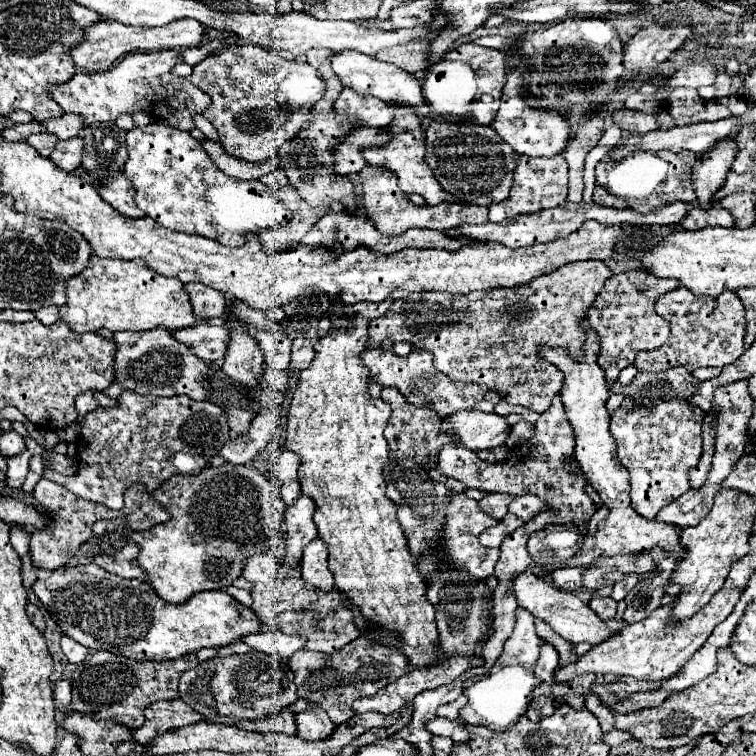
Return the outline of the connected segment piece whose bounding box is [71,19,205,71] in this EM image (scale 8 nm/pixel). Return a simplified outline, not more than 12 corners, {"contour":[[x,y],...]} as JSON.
{"contour":[[195,19],[165,27],[97,21],[83,29],[71,59],[107,71],[135,49],[199,47]]}

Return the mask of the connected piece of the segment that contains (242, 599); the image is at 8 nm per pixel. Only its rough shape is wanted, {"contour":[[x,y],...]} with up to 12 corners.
{"contour":[[227,589],[231,597],[239,603],[251,607],[251,591],[237,589]]}

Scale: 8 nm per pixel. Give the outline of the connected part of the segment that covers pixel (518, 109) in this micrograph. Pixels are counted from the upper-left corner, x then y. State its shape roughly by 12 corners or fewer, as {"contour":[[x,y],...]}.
{"contour":[[509,69],[493,129],[519,155],[557,157],[569,115],[523,105],[523,71]]}

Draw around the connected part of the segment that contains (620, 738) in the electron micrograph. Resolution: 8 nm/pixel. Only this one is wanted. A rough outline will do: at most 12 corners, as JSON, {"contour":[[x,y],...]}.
{"contour":[[629,731],[605,733],[611,747],[633,739]]}

